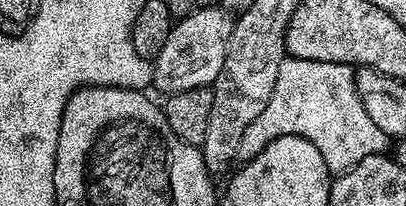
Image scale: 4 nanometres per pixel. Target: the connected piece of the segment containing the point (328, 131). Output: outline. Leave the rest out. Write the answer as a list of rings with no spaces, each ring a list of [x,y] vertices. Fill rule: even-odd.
[[[290,56],[284,57],[277,72],[277,84],[273,84],[273,96],[269,96],[265,112],[245,128],[238,157],[243,160],[255,158],[281,136],[301,136],[309,140],[309,144],[321,152],[335,176],[352,170],[365,160],[365,156],[384,153],[389,146],[387,134],[369,120],[369,112],[365,112],[361,104],[352,67],[344,62],[301,60]]]

